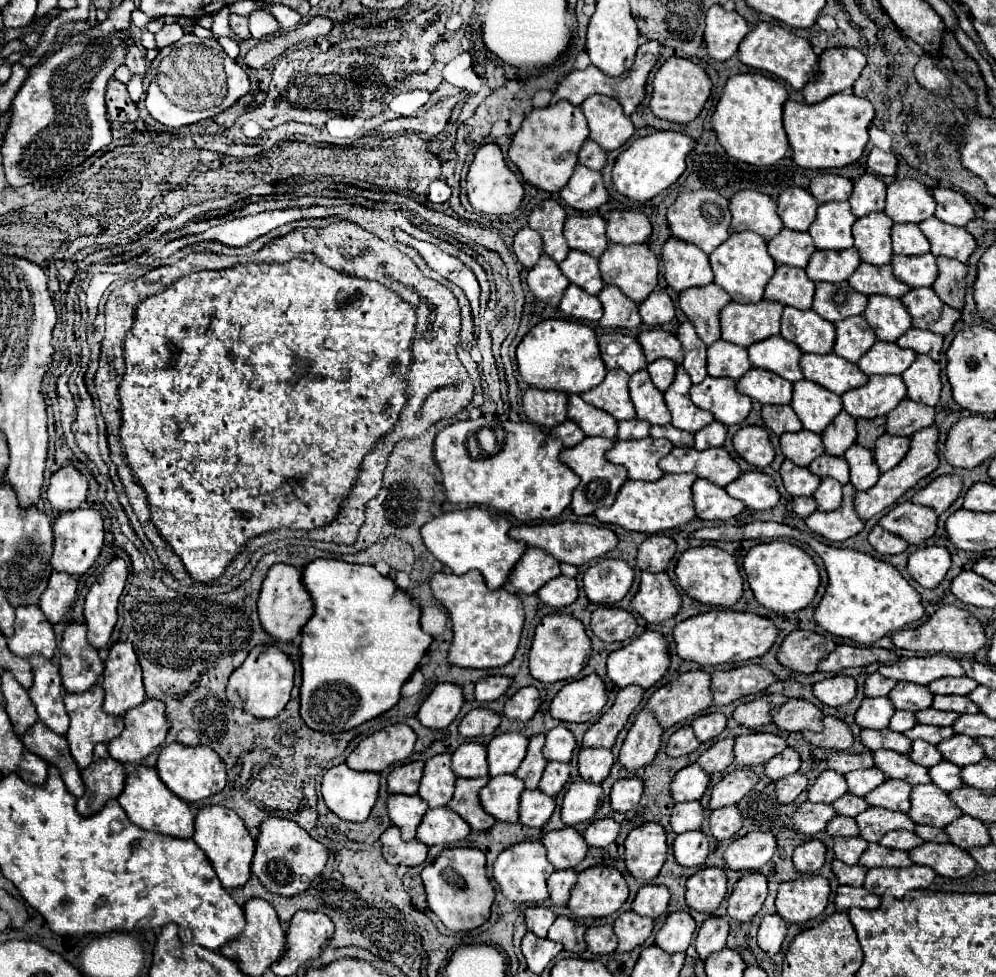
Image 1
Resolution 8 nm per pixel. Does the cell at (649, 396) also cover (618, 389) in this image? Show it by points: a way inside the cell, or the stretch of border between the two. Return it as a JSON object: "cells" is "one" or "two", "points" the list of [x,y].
{"cells":"two","points":[[630,375],[628,388],[629,395],[633,404],[633,409],[635,409],[635,417]]}

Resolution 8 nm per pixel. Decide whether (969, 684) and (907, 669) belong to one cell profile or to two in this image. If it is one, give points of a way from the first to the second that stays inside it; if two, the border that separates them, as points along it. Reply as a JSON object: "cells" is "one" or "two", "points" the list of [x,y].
{"cells":"two","points":[[927,686],[928,684],[930,684],[930,682],[939,680],[940,678],[962,677],[965,675]]}

